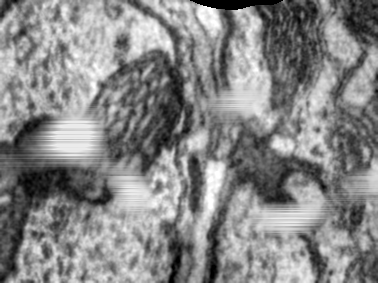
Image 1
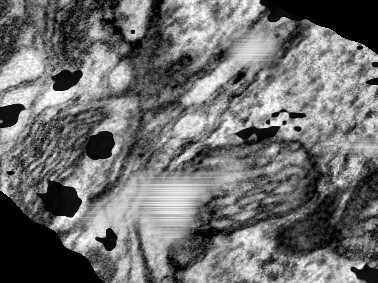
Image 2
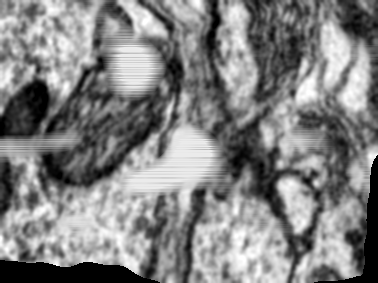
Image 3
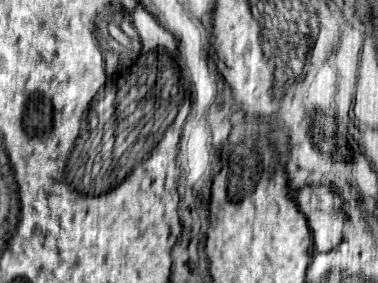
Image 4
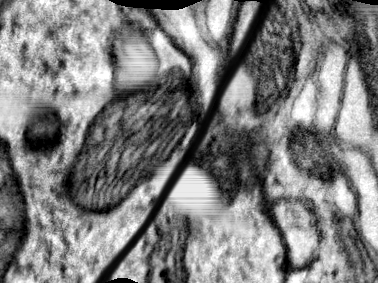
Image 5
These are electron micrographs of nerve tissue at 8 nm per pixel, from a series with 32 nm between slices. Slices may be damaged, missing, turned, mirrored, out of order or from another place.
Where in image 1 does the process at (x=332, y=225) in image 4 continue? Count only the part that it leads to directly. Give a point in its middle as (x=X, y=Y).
(x=303, y=188)

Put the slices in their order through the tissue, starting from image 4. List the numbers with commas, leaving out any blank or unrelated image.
4, 5, 3, 2, 1

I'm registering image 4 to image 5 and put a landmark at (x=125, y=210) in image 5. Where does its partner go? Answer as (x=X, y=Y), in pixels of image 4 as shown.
(x=125, y=193)

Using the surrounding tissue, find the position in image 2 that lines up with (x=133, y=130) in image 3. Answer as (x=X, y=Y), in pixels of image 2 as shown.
(x=226, y=160)

